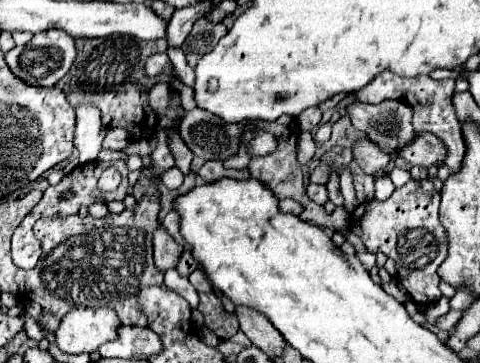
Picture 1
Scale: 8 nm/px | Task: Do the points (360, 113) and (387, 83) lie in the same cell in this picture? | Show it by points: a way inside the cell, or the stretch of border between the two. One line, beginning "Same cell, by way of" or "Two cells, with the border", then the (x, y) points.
Two cells, with the border (357, 101), (369, 104), (376, 104), (385, 100), (402, 100), (406, 102), (412, 108), (412, 123), (415, 130), (418, 130), (418, 133)

